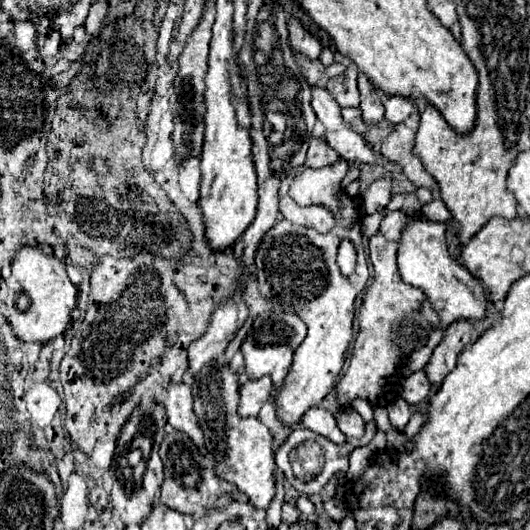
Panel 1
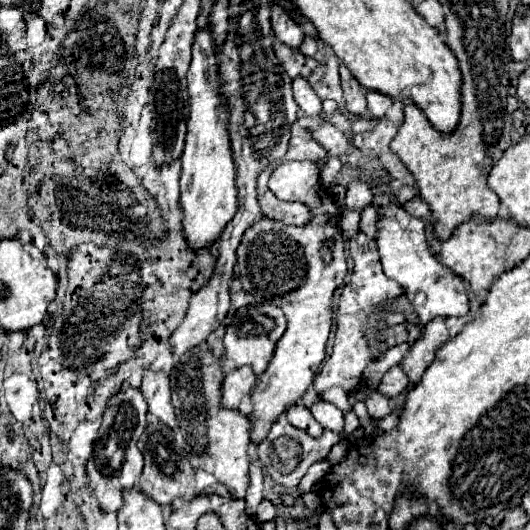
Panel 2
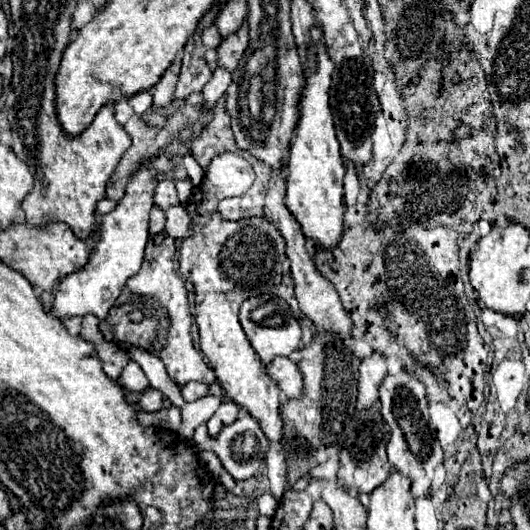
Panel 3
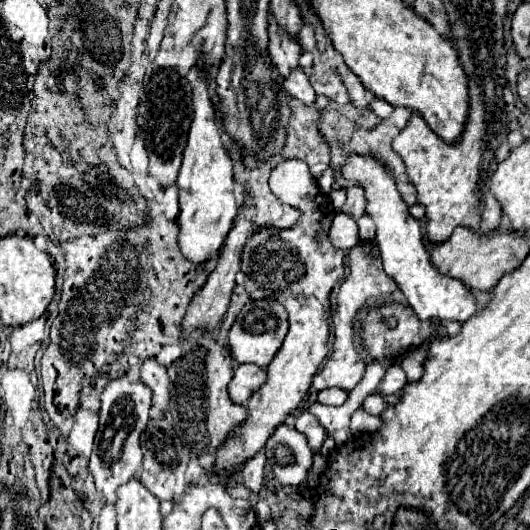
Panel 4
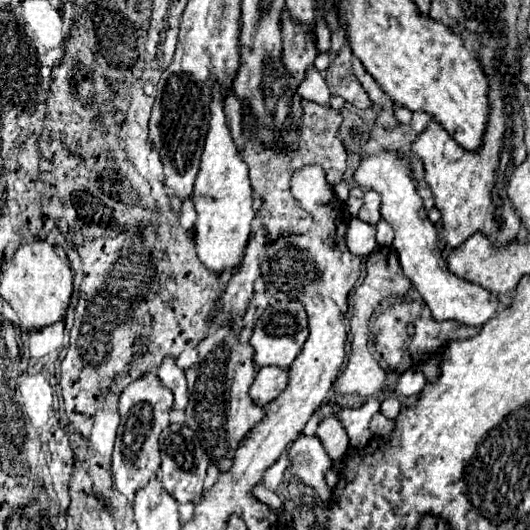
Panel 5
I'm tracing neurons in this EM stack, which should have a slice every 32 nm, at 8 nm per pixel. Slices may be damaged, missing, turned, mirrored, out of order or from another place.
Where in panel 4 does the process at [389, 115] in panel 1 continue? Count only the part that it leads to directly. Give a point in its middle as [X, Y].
[382, 109]

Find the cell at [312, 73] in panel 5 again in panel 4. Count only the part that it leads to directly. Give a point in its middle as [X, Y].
[298, 84]

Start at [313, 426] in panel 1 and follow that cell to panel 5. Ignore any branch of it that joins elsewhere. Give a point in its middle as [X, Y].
[335, 439]

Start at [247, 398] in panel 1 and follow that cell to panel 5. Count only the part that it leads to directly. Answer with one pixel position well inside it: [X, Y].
[270, 381]

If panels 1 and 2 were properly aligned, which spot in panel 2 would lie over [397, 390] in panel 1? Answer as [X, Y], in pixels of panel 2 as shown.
[376, 384]

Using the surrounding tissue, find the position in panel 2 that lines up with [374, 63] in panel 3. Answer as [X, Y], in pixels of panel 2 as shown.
[145, 73]

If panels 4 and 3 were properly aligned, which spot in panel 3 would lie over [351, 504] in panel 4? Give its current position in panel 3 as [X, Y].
[179, 499]

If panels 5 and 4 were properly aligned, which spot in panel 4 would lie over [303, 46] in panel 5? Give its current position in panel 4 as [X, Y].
[287, 42]

